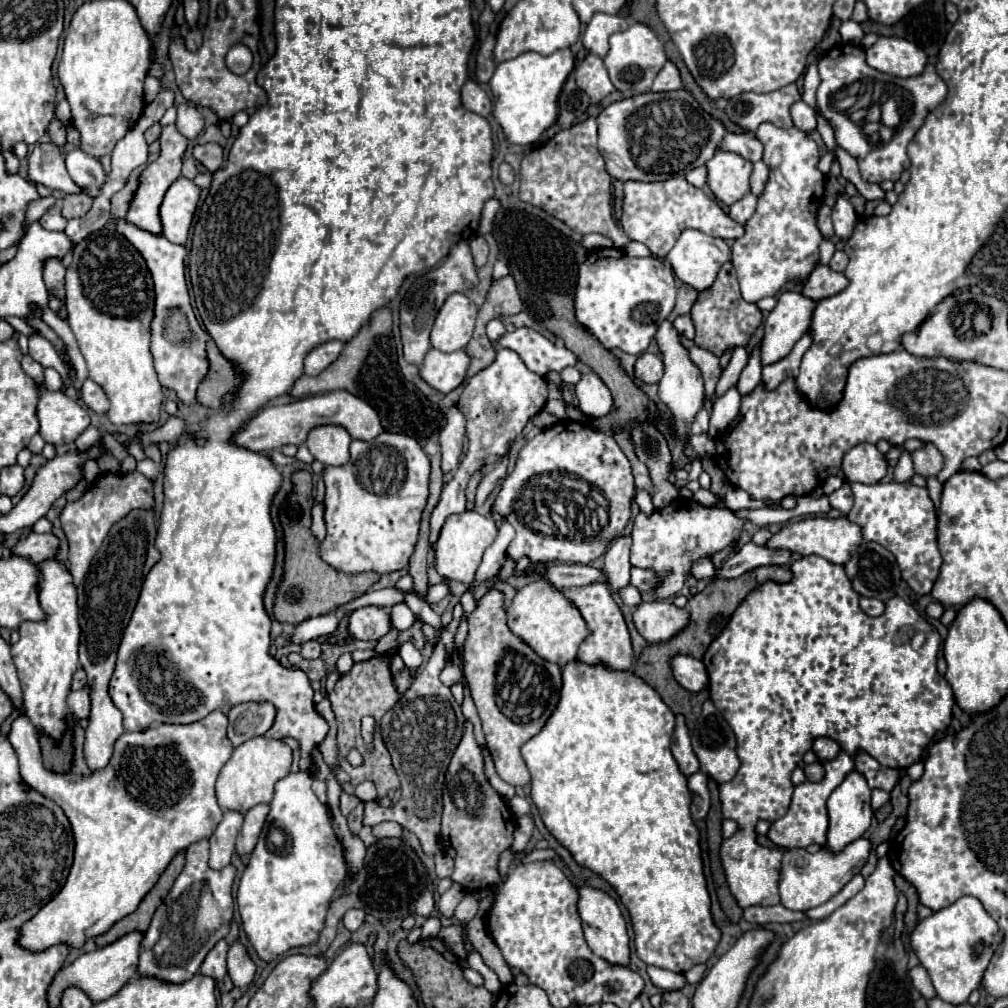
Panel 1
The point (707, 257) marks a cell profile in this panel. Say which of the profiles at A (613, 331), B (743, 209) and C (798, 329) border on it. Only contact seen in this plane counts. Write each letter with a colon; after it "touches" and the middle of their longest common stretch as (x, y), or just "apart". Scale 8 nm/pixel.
A: touches (672, 270)
B: apart
C: apart

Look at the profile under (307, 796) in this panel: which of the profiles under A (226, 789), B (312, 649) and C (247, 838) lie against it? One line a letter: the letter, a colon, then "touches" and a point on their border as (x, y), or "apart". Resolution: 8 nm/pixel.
A: touches (275, 784)
B: apart
C: touches (262, 828)

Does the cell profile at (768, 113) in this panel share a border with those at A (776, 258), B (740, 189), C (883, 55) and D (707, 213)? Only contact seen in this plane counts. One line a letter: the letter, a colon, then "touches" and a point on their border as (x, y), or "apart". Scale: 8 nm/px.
A: touches (773, 125)
B: apart
C: apart
D: apart

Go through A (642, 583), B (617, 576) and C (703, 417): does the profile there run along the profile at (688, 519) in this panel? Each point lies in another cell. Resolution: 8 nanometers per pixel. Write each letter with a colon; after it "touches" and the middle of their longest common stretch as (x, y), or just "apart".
A: touches (652, 570)
B: touches (629, 551)
C: apart

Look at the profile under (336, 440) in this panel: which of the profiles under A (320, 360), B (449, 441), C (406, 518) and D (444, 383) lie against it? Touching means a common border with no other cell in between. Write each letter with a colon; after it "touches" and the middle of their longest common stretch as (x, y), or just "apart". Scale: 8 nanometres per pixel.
A: apart
B: apart
C: touches (348, 457)
D: apart

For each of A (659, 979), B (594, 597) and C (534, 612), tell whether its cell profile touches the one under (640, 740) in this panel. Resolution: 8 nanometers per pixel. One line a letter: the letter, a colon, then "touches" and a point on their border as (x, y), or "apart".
A: touches (666, 969)
B: touches (603, 665)
C: touches (567, 663)

